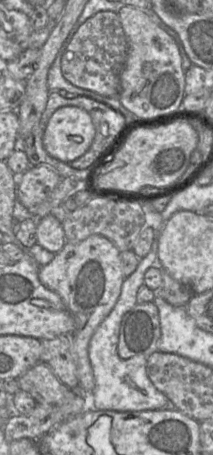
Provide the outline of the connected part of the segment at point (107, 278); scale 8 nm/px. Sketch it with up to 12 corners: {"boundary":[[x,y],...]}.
{"boundary":[[104,236],[66,243],[39,270],[74,319],[80,394],[95,410],[89,342],[120,296]]}

